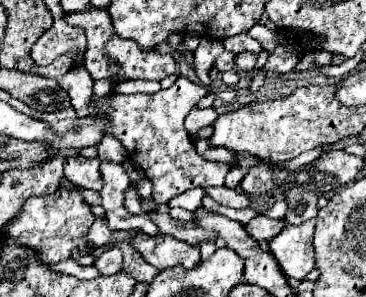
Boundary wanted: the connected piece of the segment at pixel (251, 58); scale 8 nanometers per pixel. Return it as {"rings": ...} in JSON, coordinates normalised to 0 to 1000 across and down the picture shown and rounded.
{"rings":[[[664,175],[664,182],[642,189],[642,215],[664,242],[686,242],[697,229],[697,202],[702,202],[702,189],[686,182],[686,175]]]}

